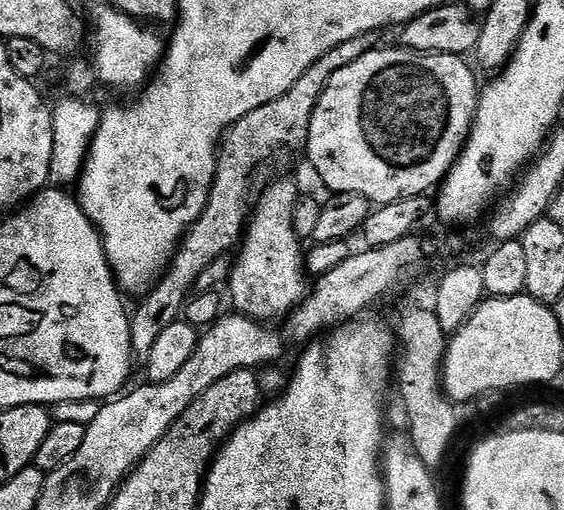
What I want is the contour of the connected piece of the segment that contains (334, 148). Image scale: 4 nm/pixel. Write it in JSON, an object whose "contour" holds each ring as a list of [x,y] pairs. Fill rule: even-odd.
{"contour":[[[377,46],[371,52],[362,54],[362,58],[358,58],[358,62],[350,62],[350,66],[338,70],[338,74],[334,74],[328,79],[326,90],[322,94],[322,98],[318,98],[318,106],[310,118],[310,134],[306,145],[308,160],[312,163],[313,170],[320,175],[321,182],[329,188],[327,190],[329,193],[362,194],[362,198],[366,198],[374,206],[398,202],[402,198],[411,196],[422,196],[431,193],[431,188],[432,191],[439,189],[440,185],[444,183],[445,176],[460,156],[460,151],[464,149],[464,143],[468,141],[468,131],[472,129],[472,119],[476,116],[478,83],[476,84],[475,74],[468,69],[469,61],[467,59],[441,52],[410,52],[403,46],[395,47]]]}

